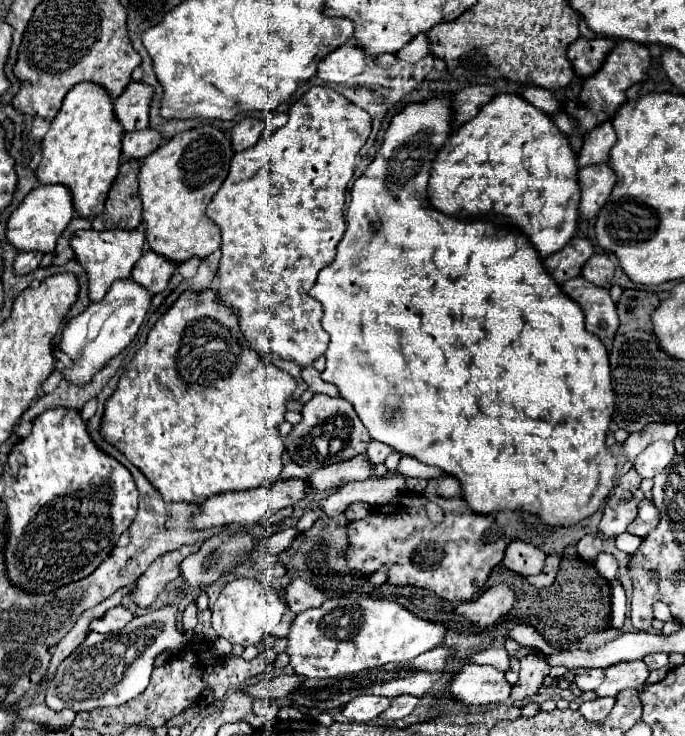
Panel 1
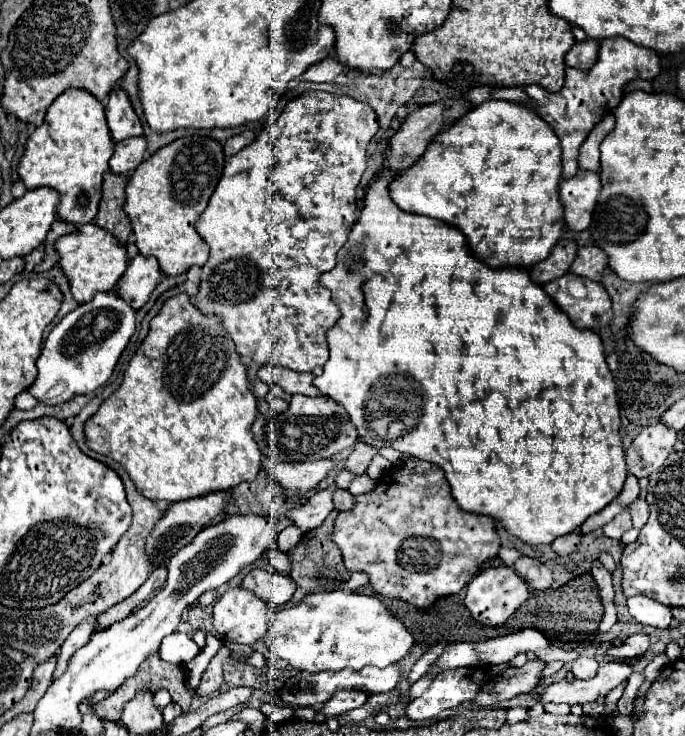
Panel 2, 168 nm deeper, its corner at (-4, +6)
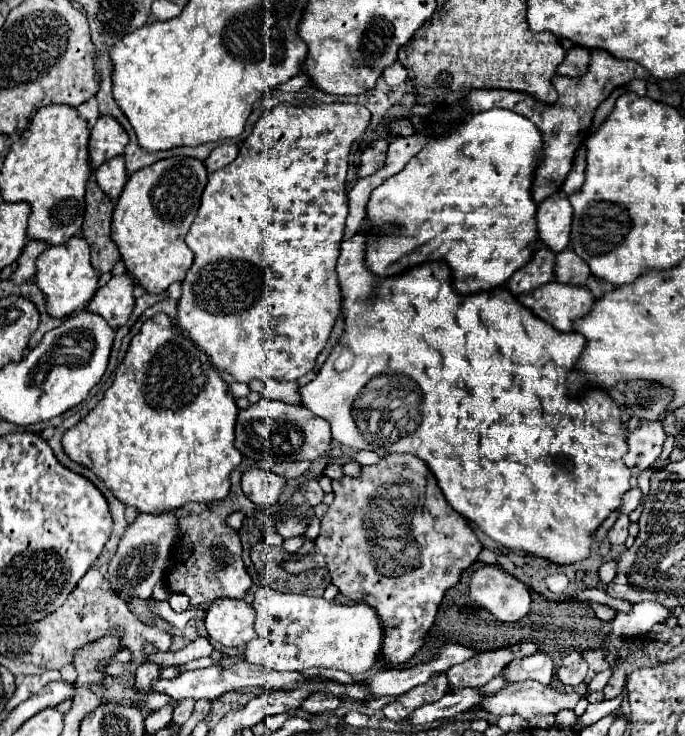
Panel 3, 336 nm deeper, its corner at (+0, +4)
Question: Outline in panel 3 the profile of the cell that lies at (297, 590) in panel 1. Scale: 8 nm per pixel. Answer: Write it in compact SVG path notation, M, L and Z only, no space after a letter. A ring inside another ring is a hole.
M244 458L242 464L232 472L232 488L224 500L212 504L186 504L174 512L178 538L170 552L164 584L170 594L186 594L190 598L190 606L194 608L210 604L216 598L244 598L252 586L252 578L244 570L244 562L238 558L240 536L234 528L226 526L226 518L234 510L256 510L256 506L240 490L240 476L252 466L254 462Z

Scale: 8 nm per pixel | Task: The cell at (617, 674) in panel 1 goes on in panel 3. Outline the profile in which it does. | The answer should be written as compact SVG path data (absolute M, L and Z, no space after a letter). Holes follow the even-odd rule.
M526 680L526 682L520 682L520 684L506 684L504 688L500 688L498 692L490 694L490 696L484 696L484 700L478 704L478 708L490 712L490 714L518 714L526 720L534 718L534 716L542 716L542 714L556 714L560 712L562 708L574 708L578 704L578 700L586 698L588 702L600 702L604 700L602 692L590 692L590 694L576 694L576 692L556 692L554 688L550 686L542 686L538 682L532 682L532 680Z

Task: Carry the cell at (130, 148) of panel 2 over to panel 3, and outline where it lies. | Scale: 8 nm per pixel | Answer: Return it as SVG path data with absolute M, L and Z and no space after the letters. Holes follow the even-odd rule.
M116 156L108 162L104 162L98 170L96 170L96 182L102 188L102 192L110 198L116 200L122 194L122 188L126 184L126 168L124 168L124 158Z

